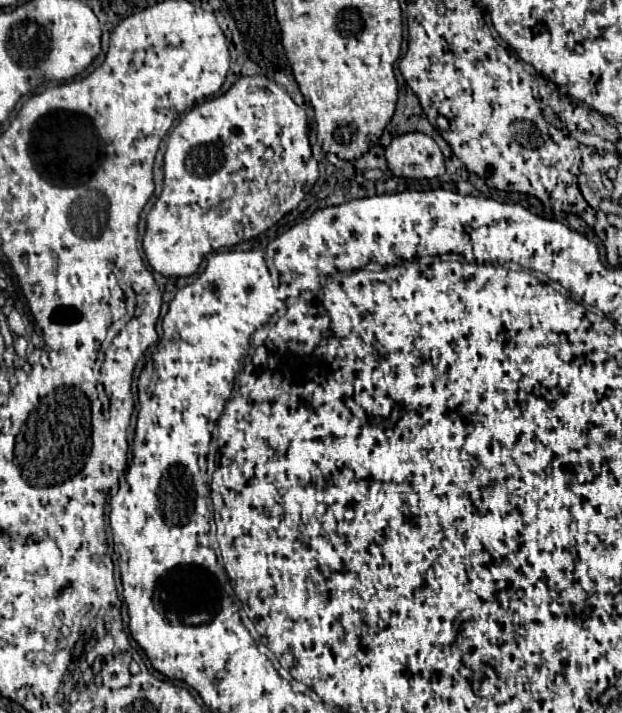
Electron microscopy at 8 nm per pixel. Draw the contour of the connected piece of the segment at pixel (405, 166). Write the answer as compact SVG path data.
M406 133L386 147L388 169L396 177L432 179L444 175L444 155L436 141L424 133Z

